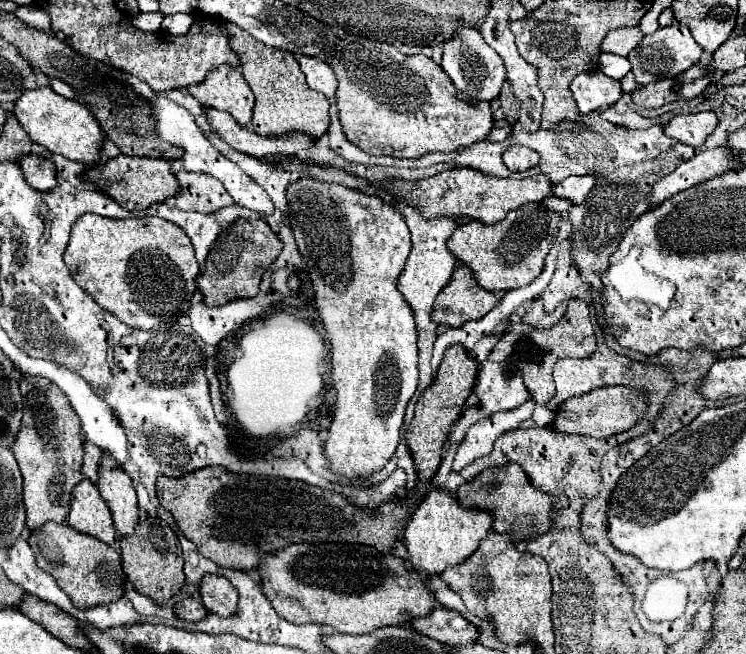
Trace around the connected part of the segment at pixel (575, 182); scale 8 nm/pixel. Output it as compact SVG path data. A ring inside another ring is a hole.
M584 175L584 177L568 177L562 183L552 187L552 195L560 199L568 199L574 205L580 205L584 197L590 193L594 187L594 175Z

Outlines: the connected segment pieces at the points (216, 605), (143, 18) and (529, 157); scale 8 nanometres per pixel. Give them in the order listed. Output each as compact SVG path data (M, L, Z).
M206 575L200 585L200 597L204 607L216 615L232 617L238 613L238 593L224 577Z
M138 13L132 17L132 23L136 29L142 29L142 31L158 31L160 29L160 21L162 21L162 15L158 13L156 17L148 15L148 13Z
M514 145L504 153L504 165L510 171L526 171L530 167L536 167L540 163L540 155L528 147Z

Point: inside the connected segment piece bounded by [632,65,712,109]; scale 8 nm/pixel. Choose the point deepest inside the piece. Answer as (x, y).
(691, 83)

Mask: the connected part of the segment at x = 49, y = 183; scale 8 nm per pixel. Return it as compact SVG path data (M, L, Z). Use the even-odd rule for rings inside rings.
M26 155L26 159L20 159L20 169L32 189L44 193L56 187L56 169L52 161L38 155Z

